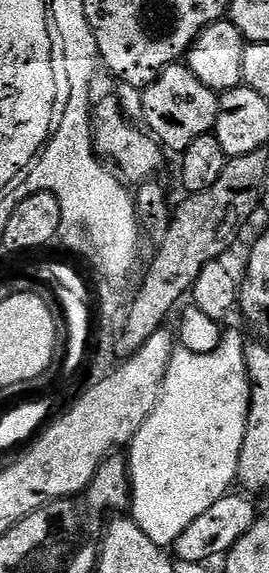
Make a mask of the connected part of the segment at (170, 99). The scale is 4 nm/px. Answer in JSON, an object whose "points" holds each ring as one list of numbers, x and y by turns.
{"points":[[177,63,166,67,143,90,142,100,144,102,143,118,148,119,147,128,153,137,160,142,165,150,182,151,194,143,202,135,213,132,220,110,221,94,215,89,206,87,198,75,189,69,187,64]]}

